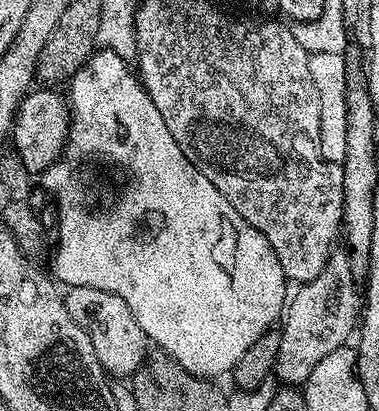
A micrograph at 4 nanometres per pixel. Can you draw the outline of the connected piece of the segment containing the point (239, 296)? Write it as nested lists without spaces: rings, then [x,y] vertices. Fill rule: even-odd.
[[[97,50],[67,80],[69,134],[55,163],[39,176],[42,186],[57,199],[57,249],[53,252],[52,275],[69,288],[91,286],[123,298],[131,314],[135,314],[135,322],[139,322],[143,334],[152,343],[154,340],[165,351],[162,353],[168,359],[183,366],[183,370],[187,370],[192,376],[218,378],[217,376],[223,375],[224,372],[225,375],[232,373],[239,358],[247,354],[251,345],[282,319],[287,307],[287,281],[283,274],[283,266],[279,266],[279,258],[275,258],[271,242],[267,242],[267,238],[263,238],[263,234],[259,234],[255,226],[248,224],[239,214],[239,210],[235,210],[235,206],[231,206],[231,202],[227,202],[227,198],[223,198],[223,194],[219,194],[219,190],[215,190],[215,186],[207,182],[207,178],[203,178],[199,169],[185,157],[183,150],[179,150],[175,138],[171,138],[171,130],[167,130],[163,122],[163,114],[155,110],[155,102],[151,102],[151,98],[145,93],[140,79],[125,64],[126,59],[117,52]]]

